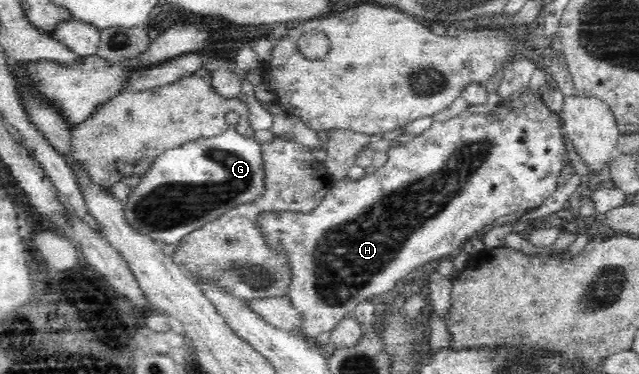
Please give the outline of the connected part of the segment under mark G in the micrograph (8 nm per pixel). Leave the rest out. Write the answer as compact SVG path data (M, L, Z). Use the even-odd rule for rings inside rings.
M231 128L221 135L199 137L187 141L181 147L173 147L158 155L140 175L139 183L131 189L123 218L131 229L141 235L147 235L153 241L161 241L165 245L179 245L183 237L203 225L219 219L231 207L241 203L251 203L262 192L262 159L261 145L253 137L240 135Z

